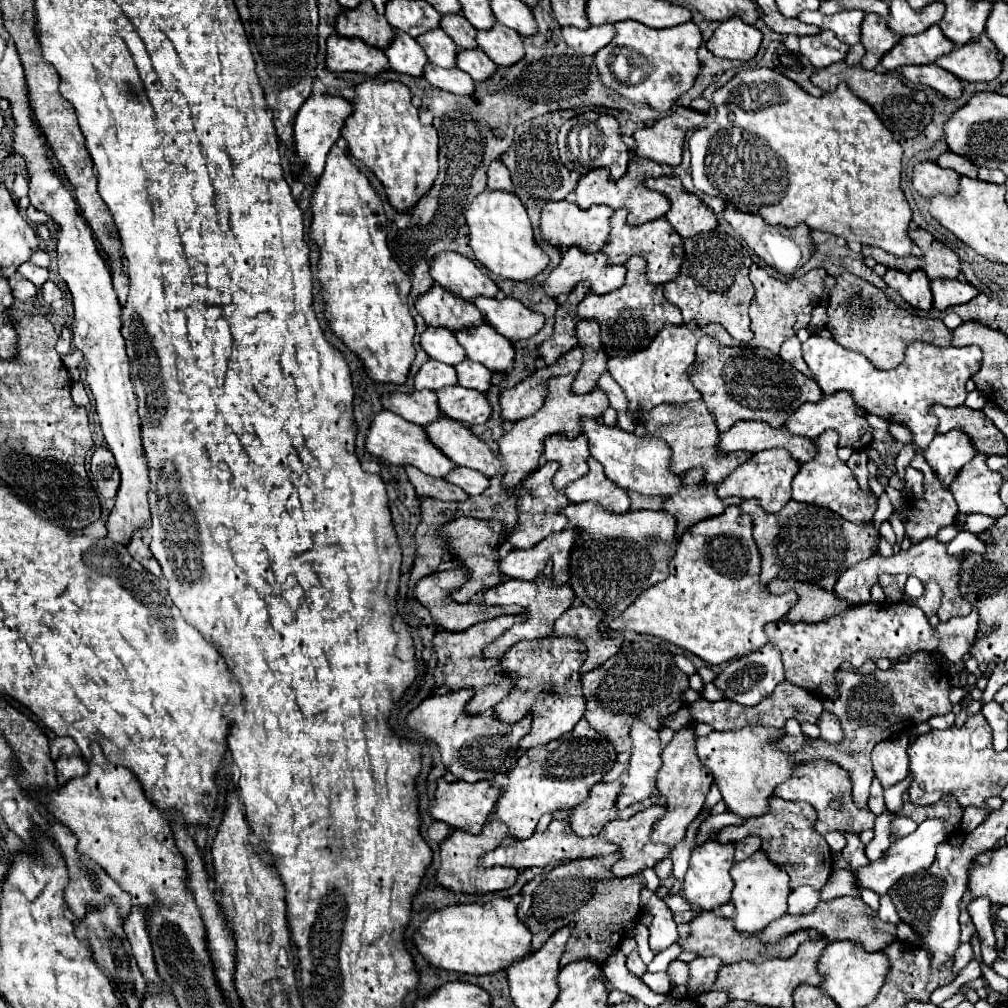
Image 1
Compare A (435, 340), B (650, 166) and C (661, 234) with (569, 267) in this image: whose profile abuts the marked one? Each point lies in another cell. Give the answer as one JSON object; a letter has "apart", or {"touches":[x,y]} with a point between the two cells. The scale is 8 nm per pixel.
{"A":"apart","B":"apart","C":{"touches":[608,261]}}

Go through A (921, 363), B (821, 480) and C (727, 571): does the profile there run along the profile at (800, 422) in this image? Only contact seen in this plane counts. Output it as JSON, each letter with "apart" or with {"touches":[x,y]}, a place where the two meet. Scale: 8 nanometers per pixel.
{"A":{"touches":[852,398]},"B":{"touches":[834,430]},"C":"apart"}

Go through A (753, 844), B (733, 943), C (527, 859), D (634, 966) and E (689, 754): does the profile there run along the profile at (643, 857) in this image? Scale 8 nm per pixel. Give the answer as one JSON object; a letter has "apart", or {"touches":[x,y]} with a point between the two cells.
{"A":"apart","B":"apart","C":{"touches":[611,842]},"D":"apart","E":{"touches":[654,825]}}

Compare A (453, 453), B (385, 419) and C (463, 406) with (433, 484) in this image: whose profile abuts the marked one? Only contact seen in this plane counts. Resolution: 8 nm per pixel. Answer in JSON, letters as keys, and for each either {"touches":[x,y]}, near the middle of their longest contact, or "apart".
{"A":"apart","B":{"touches":[424,472]},"C":"apart"}

